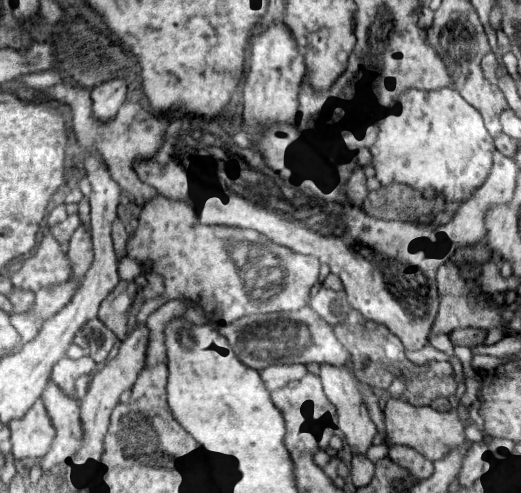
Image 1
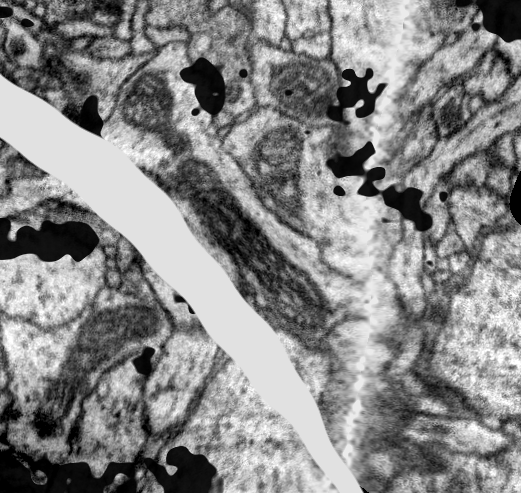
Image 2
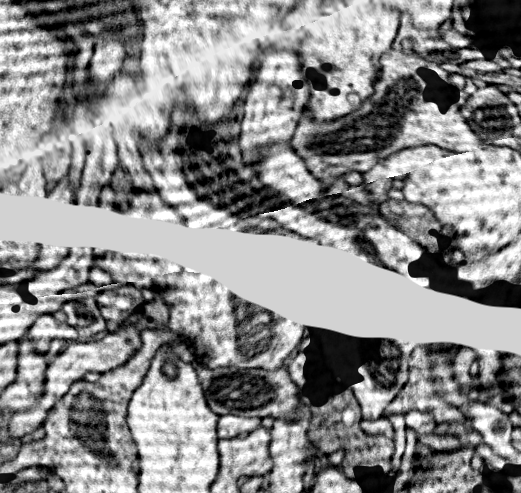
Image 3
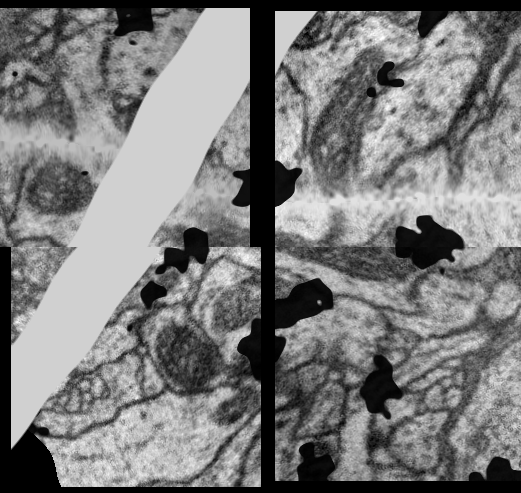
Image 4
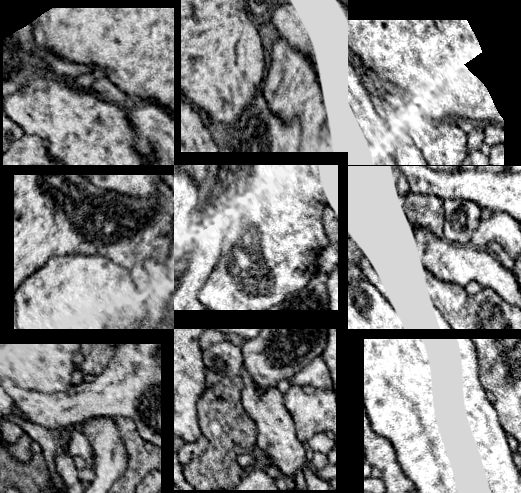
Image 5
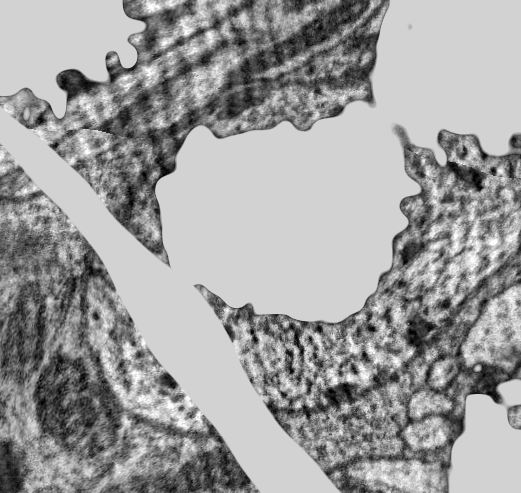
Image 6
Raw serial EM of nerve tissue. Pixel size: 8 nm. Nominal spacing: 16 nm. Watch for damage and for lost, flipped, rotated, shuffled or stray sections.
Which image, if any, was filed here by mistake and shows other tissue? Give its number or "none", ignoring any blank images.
6

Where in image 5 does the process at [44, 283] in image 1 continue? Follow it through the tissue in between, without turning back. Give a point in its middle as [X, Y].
[444, 147]

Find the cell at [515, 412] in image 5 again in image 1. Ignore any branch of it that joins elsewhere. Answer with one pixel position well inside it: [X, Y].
[150, 465]

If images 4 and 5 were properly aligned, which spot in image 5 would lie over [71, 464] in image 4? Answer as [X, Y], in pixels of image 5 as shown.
[450, 491]

